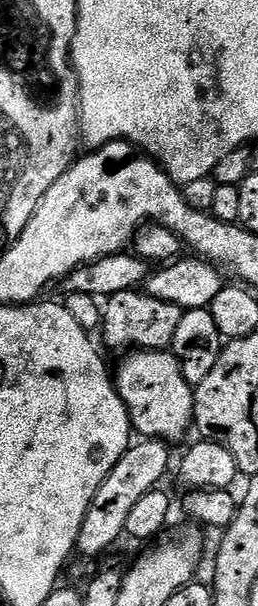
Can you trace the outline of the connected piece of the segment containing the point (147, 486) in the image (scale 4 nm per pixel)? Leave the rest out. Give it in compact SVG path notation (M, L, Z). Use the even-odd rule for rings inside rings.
M140 439L132 443L127 453L120 458L117 466L109 470L105 482L93 494L93 502L85 514L85 522L81 522L81 534L77 545L78 555L99 556L110 544L115 544L119 539L124 539L127 527L126 520L133 506L145 498L145 494L156 491L171 464L171 452L168 441ZM140 443L140 444L139 444Z

